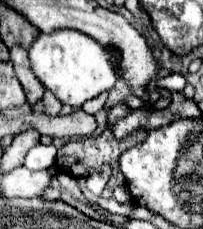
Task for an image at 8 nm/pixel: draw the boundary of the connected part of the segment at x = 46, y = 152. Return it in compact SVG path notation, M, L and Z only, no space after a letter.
M38 143L36 147L30 149L30 153L26 155L24 165L30 171L38 171L38 169L48 169L54 165L54 157L56 157L56 147L54 145L42 145Z

